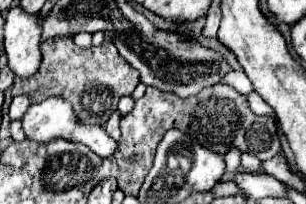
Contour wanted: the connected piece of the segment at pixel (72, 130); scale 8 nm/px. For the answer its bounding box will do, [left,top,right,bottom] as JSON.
[23,97,117,157]

